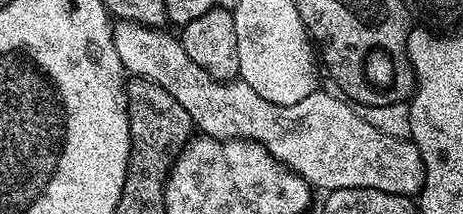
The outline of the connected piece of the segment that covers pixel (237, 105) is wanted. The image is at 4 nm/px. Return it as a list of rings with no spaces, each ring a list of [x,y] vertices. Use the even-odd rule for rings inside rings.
[[[121,20],[114,23],[113,41],[115,42],[115,50],[119,54],[122,66],[125,67],[126,73],[130,77],[150,80],[159,86],[163,86],[163,90],[167,90],[167,94],[171,94],[171,98],[175,98],[175,102],[179,102],[179,106],[183,106],[183,110],[187,110],[187,114],[193,120],[194,125],[204,135],[213,136],[216,140],[253,140],[256,144],[261,144],[270,152],[280,164],[292,169],[293,172],[300,174],[310,186],[314,189],[332,190],[334,188],[370,188],[371,190],[383,190],[391,194],[399,194],[400,196],[416,197],[420,193],[423,182],[425,181],[425,163],[419,154],[419,150],[414,146],[412,139],[400,140],[399,138],[391,138],[391,134],[383,134],[383,130],[375,130],[375,126],[371,126],[371,122],[367,122],[361,117],[360,111],[348,99],[341,96],[332,96],[324,90],[316,90],[308,94],[307,98],[303,98],[303,102],[296,102],[294,105],[275,105],[261,98],[259,94],[244,83],[240,78],[231,80],[216,80],[211,74],[207,74],[207,70],[203,70],[199,66],[195,66],[195,62],[191,62],[191,58],[187,58],[187,50],[183,50],[180,39],[176,35],[161,36],[162,31],[158,28],[148,28],[146,24],[136,24],[131,20]]]

